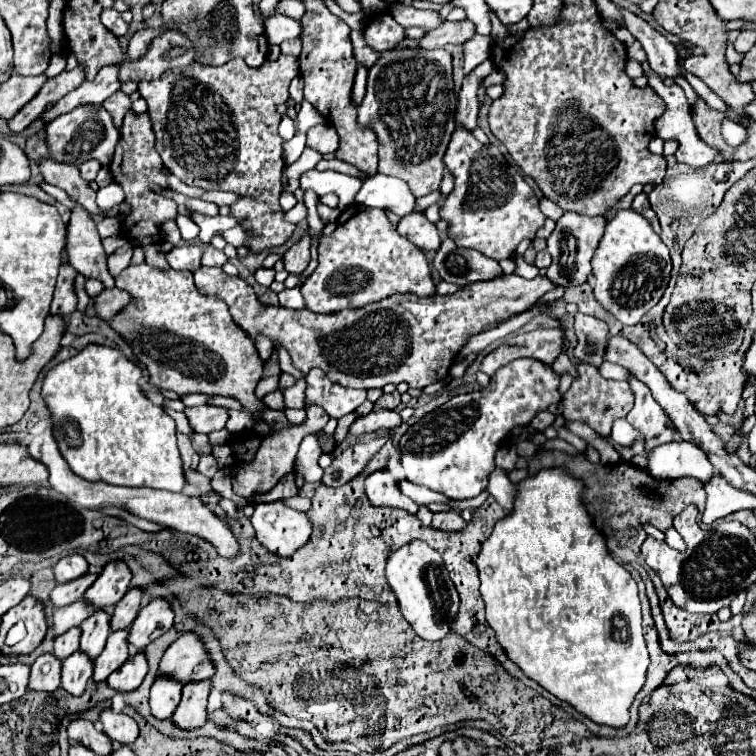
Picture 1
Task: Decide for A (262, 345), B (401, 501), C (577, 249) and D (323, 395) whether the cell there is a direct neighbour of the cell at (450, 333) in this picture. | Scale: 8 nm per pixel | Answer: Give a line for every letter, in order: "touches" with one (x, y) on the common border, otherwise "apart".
A: touches (266, 336)
B: apart
C: touches (550, 281)
D: touches (335, 382)

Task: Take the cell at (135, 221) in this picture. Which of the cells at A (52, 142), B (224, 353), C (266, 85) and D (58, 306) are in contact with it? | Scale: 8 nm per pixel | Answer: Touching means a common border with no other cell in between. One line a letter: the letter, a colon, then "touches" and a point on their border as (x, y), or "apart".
A: touches (114, 149)
B: touches (155, 267)
C: touches (154, 144)
D: apart

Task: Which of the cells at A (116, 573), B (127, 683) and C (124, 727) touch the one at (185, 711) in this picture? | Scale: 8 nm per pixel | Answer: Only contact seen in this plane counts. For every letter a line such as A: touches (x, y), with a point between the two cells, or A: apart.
A: apart
B: apart
C: apart

